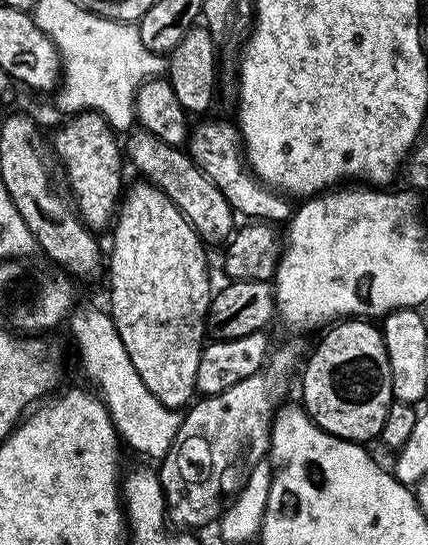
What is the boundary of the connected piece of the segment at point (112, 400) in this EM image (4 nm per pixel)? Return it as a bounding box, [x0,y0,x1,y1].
[67,305,182,458]

